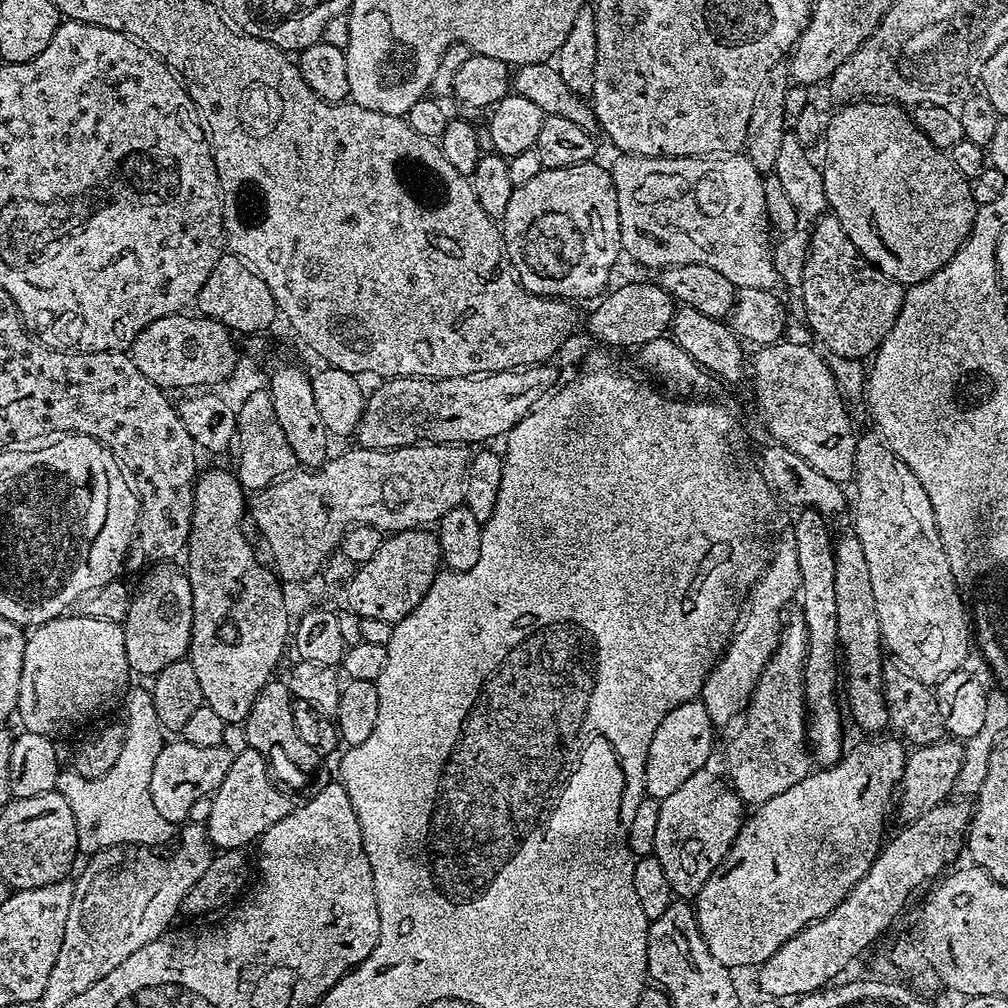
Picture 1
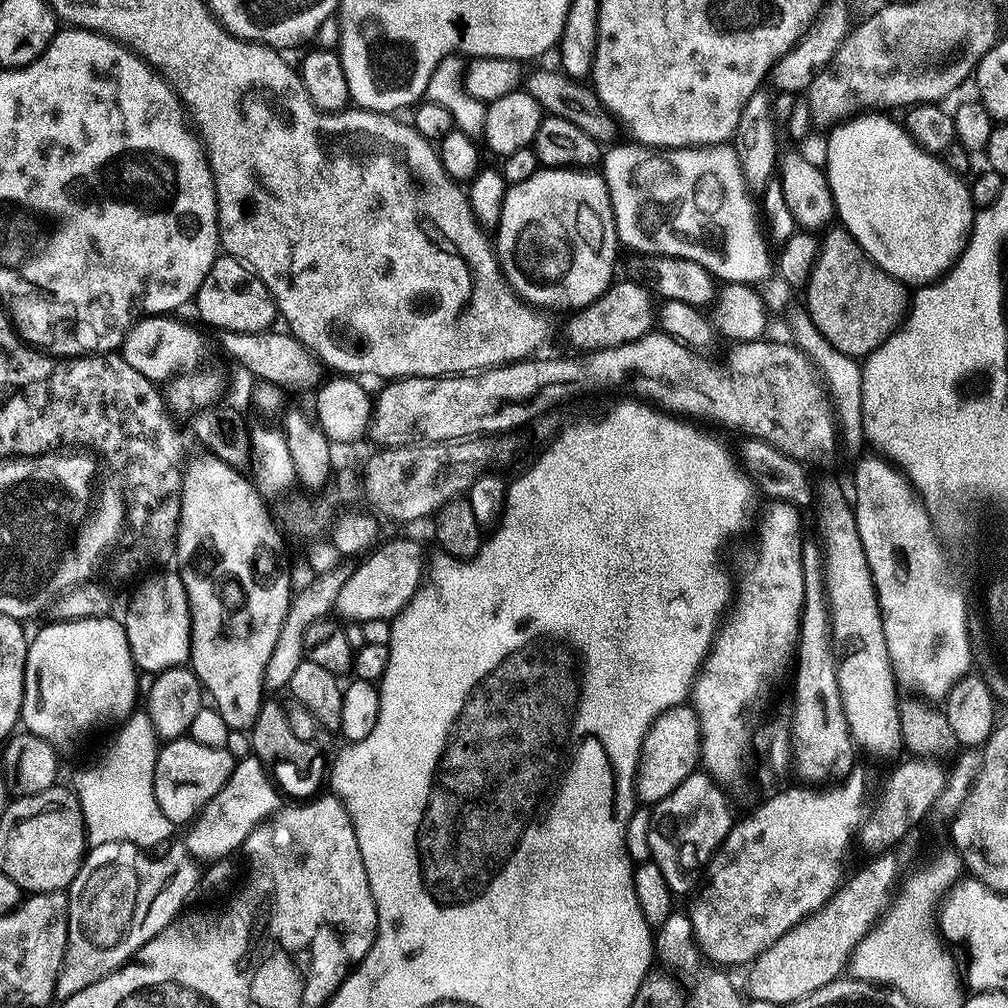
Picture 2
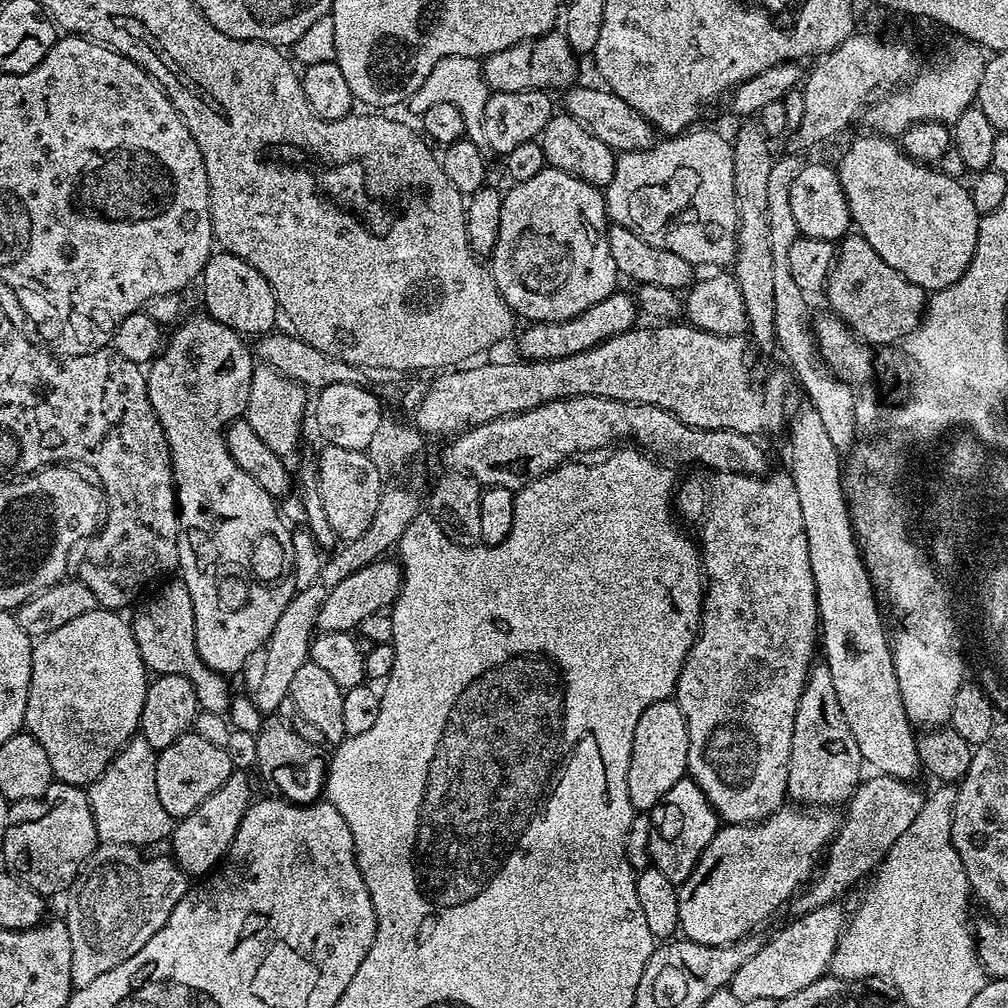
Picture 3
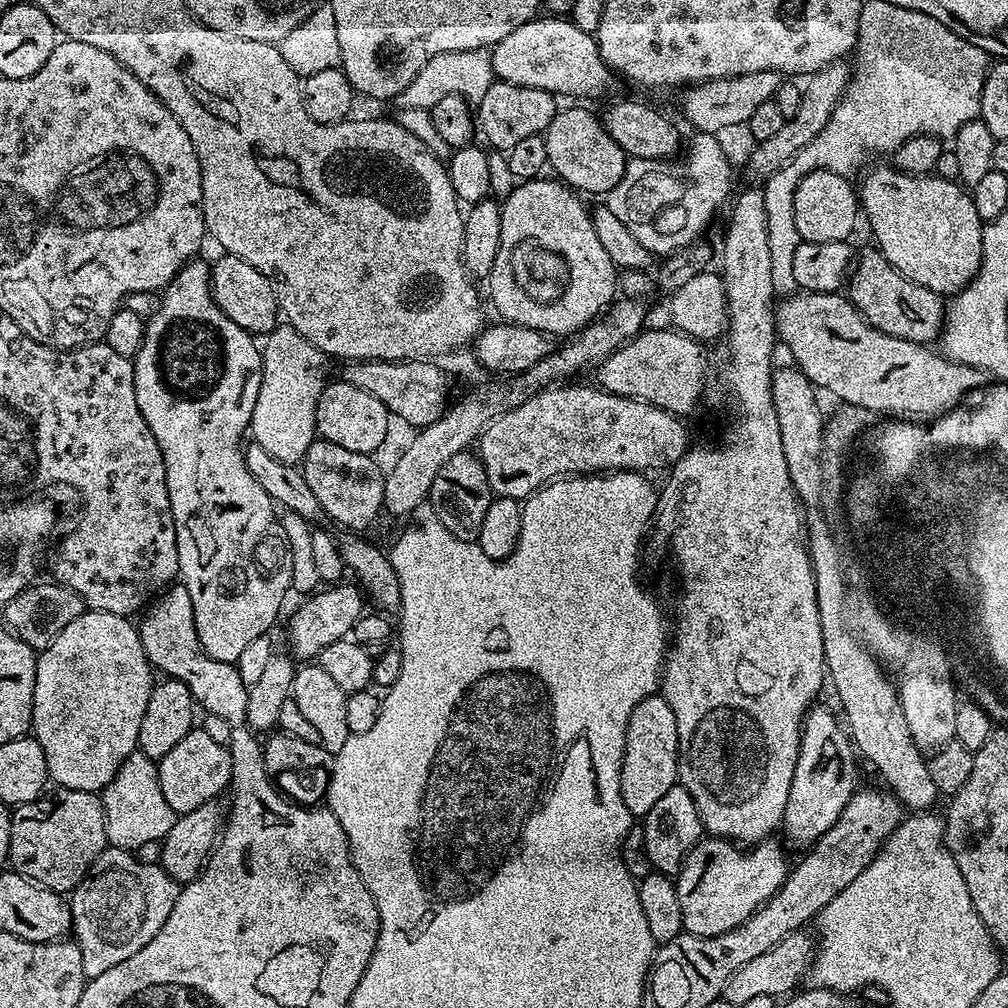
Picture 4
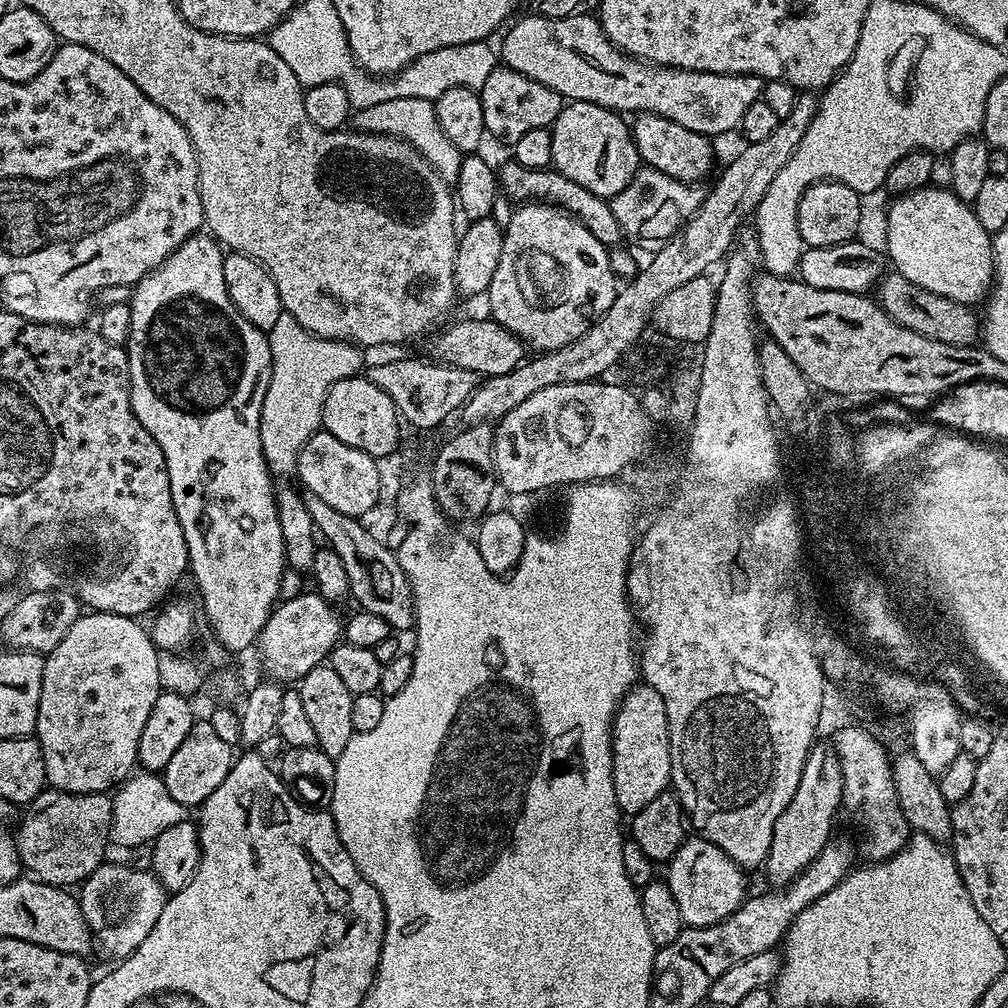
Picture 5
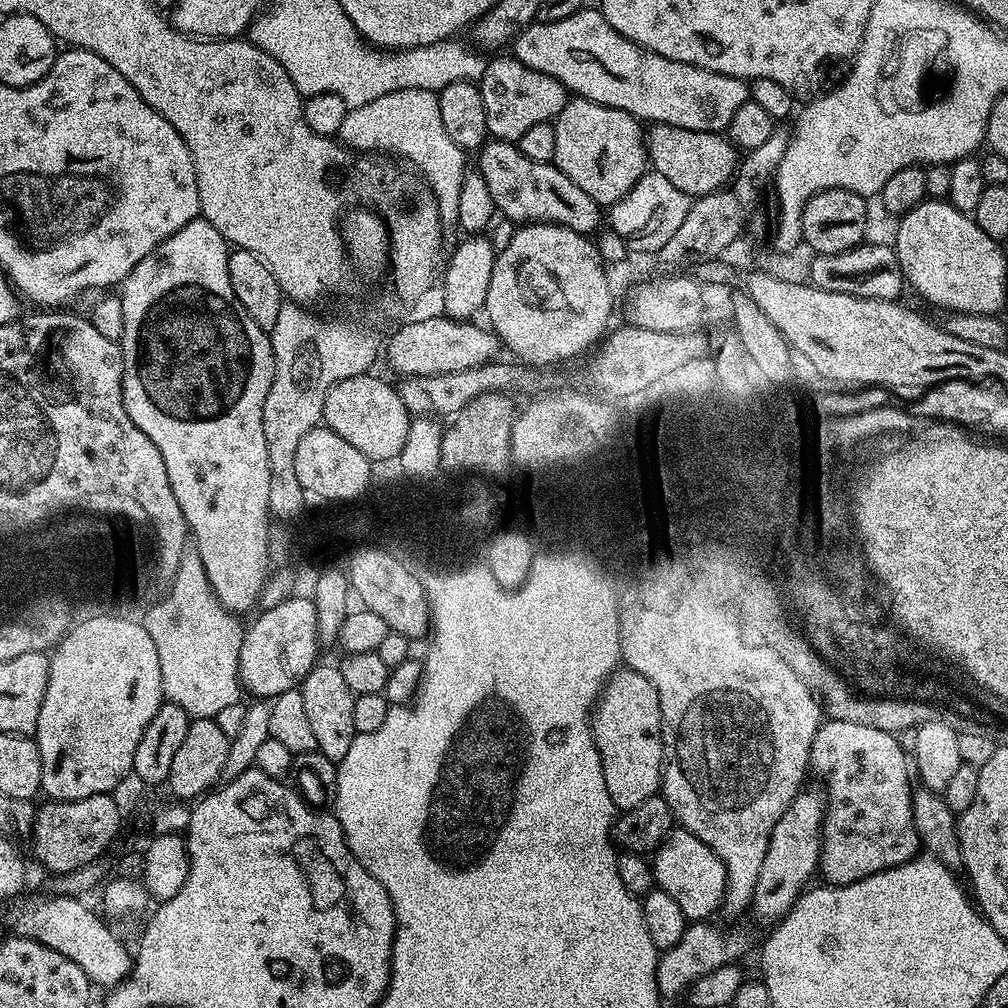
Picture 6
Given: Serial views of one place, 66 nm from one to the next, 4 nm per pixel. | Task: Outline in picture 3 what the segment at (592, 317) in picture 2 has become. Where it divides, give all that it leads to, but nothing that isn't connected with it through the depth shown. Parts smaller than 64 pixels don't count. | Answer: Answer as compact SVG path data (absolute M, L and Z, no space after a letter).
M617 290L606 298L602 298L602 302L590 306L590 310L586 310L569 320L542 322L541 324L529 323L525 327L528 329L520 337L518 337L519 335L515 337L515 340L517 339L516 348L520 351L519 359L524 362L529 360L557 360L596 348L604 341L637 327L636 316L638 317L638 309L635 299L629 293L627 296L623 290Z

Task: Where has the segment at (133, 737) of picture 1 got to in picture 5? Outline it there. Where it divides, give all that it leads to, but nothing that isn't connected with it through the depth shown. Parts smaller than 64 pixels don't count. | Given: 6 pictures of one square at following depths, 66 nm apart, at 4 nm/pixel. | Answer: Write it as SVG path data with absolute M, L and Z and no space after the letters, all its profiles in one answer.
M143 770L133 771L132 775L115 789L112 796L112 835L111 843L120 848L140 848L151 845L153 840L170 826L186 819L183 804L170 798L163 775Z

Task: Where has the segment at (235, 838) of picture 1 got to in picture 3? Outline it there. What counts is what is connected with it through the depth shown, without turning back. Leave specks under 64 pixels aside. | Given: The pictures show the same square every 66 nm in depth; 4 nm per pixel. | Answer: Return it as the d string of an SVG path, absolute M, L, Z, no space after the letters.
M234 770L228 781L218 790L214 790L214 794L210 794L210 798L206 798L206 802L202 802L198 810L181 816L175 821L170 837L170 845L172 844L170 856L185 876L207 877L227 856L228 847L234 842L234 834L246 810L254 803L252 780L248 775L247 771Z

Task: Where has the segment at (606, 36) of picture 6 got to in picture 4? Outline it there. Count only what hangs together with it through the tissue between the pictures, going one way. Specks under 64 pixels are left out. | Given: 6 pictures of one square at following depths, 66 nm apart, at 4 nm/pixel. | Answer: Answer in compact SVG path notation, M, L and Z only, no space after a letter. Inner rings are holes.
M544 14L535 20L518 26L518 30L510 30L502 42L492 45L492 74L496 80L505 80L514 86L534 86L538 90L546 90L557 97L563 96L604 96L618 81L617 73L606 63L600 48L596 45L593 33L580 30L571 19L561 18L556 14ZM758 70L754 74L741 76L727 76L721 80L703 80L701 84L693 84L683 93L680 108L684 116L693 124L696 132L711 132L721 134L727 128L736 128L747 125L750 114L754 109L762 106L762 102L773 99L782 82L779 72Z

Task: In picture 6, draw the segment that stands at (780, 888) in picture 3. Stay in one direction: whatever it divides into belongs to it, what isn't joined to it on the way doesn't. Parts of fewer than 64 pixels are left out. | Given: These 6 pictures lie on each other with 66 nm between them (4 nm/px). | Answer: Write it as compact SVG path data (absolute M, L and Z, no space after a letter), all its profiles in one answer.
M677 827L664 837L650 863L655 887L670 894L690 922L707 921L723 905L724 887L728 881L723 862L718 854L714 854L714 850L710 850L710 846L706 846L706 842L684 828Z

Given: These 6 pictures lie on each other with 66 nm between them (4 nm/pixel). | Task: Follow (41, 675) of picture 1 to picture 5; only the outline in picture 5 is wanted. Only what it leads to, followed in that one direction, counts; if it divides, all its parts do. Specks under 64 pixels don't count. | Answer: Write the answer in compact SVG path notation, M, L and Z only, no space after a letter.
M109 612L81 615L56 648L47 653L34 738L42 750L46 781L55 791L107 793L132 775L138 764L136 755L142 726L146 726L146 718L150 718L150 710L154 710L154 702L162 691L160 657L147 627L139 625L133 617Z

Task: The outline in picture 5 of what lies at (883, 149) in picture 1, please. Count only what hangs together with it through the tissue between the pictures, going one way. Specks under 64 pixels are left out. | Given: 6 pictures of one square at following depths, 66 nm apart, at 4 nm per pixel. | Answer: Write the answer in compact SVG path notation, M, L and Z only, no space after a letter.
M925 186L917 188L916 191L907 194L900 194L895 197L896 200L888 208L888 248L886 247L886 256L892 264L895 271L902 278L910 278L910 282L914 282L914 286L922 286L922 290L930 290L934 294L942 294L942 298L954 298L954 302L975 305L975 300L983 301L989 295L990 289L994 283L992 275L992 236L982 226L982 222L978 222L978 218L974 214L974 210L965 201L959 200L949 189L933 188Z

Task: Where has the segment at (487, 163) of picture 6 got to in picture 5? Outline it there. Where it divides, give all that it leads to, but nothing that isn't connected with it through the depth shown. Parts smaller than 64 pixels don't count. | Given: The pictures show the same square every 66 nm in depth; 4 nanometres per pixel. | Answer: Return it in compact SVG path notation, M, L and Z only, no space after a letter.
M515 162L507 163L499 165L498 168L498 184L503 195L505 192L510 199L516 200L515 202L554 204L565 212L571 212L578 222L582 222L582 226L586 226L586 230L590 230L590 234L594 234L594 238L598 238L598 242L605 246L621 243L622 233L618 226L618 218L614 218L614 210L605 197L590 194L590 190L578 186L578 182L570 182L570 178L555 170L530 170Z

